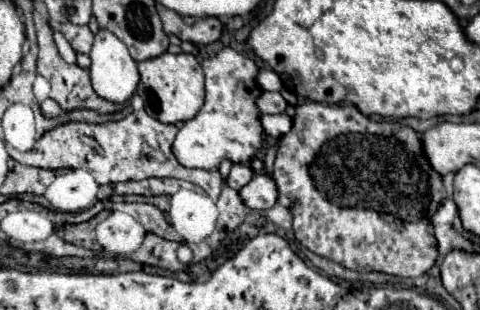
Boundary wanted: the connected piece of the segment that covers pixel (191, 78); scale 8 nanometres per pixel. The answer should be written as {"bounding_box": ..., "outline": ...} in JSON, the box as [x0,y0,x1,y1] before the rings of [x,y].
{"bounding_box":[138,52,204,124],"outline":[[[164,52],[158,58],[144,60],[138,64],[140,72],[140,84],[138,94],[144,100],[144,110],[164,122],[164,124],[176,124],[186,122],[196,116],[196,112],[202,108],[204,102],[204,74],[198,64],[198,60],[190,54],[170,54]]]}

